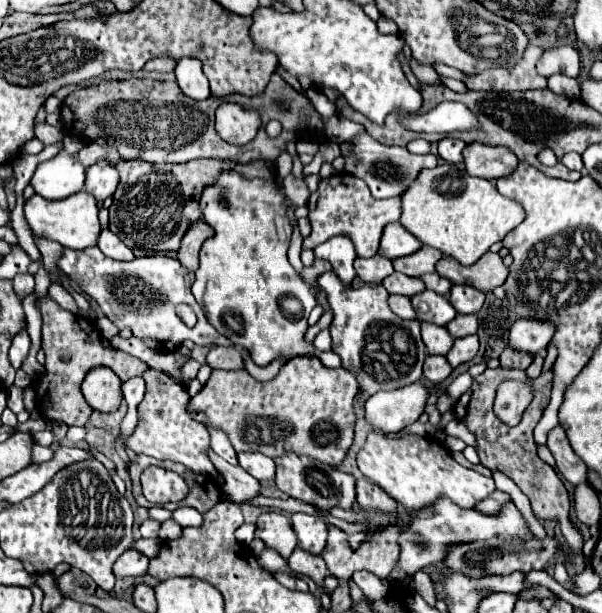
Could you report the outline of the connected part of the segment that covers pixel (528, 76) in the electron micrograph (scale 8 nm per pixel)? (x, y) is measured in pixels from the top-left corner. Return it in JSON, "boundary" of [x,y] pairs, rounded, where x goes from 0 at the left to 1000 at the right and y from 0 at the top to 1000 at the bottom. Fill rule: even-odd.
{"boundary":[[[879,75],[869,88],[869,98],[849,114],[819,111],[792,124],[779,124],[772,140],[779,147],[822,147],[822,150],[852,150],[852,147],[882,147],[909,144],[909,131],[890,117],[892,98],[902,91],[899,75]]]}

